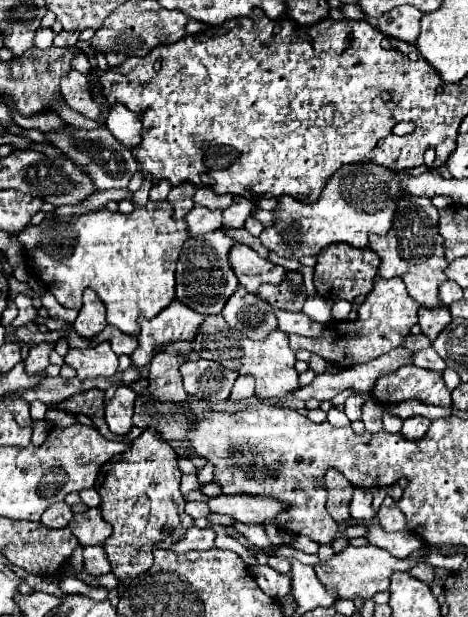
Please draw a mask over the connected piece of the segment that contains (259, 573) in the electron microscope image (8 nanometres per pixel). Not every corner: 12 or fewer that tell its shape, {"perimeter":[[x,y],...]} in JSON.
{"perimeter":[[269,565],[249,571],[265,595],[281,601],[291,593],[291,577]]}

